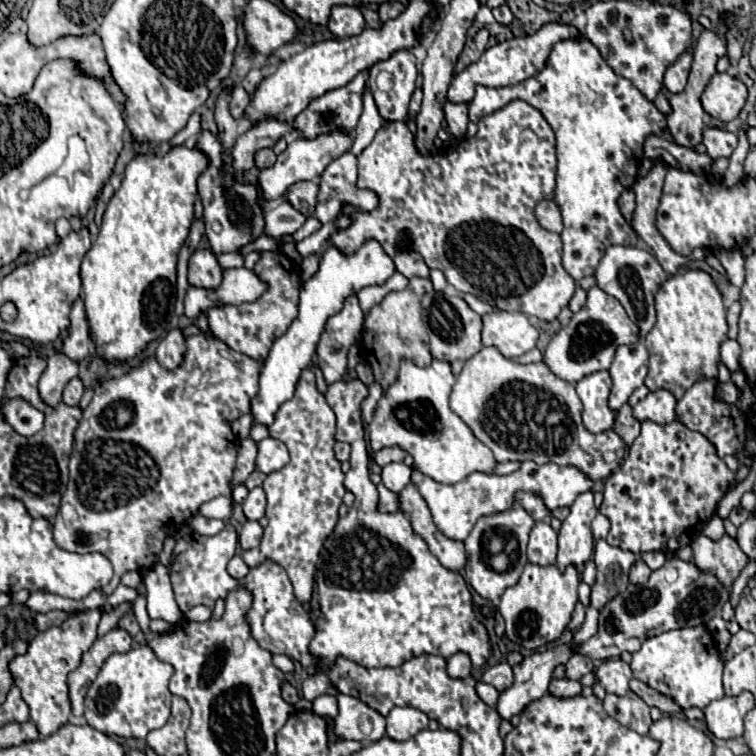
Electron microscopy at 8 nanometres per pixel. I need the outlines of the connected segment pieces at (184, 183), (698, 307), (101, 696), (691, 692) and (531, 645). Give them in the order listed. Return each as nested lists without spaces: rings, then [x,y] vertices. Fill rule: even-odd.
[[[184,144],[172,146],[164,156],[138,154],[130,160],[120,190],[112,196],[100,234],[84,256],[82,262],[82,286],[84,306],[90,322],[90,332],[96,336],[96,352],[106,360],[130,360],[138,356],[150,340],[160,338],[168,324],[168,312],[176,300],[176,256],[186,242],[196,202],[196,180],[208,168],[210,160]]]
[[[682,270],[682,274],[672,274],[668,280],[658,288],[656,294],[656,324],[650,330],[650,334],[644,338],[644,346],[650,354],[648,364],[648,376],[646,386],[650,390],[666,388],[674,392],[676,398],[682,398],[684,392],[702,376],[714,378],[718,374],[718,362],[720,362],[720,344],[726,340],[728,324],[726,324],[726,308],[722,302],[722,294],[718,292],[712,276],[704,270]]]
[[[148,644],[110,656],[86,694],[84,716],[88,726],[120,738],[146,738],[148,732],[162,728],[170,718],[172,694],[168,682],[172,674],[174,668],[158,660]]]
[[[706,626],[670,630],[660,636],[644,640],[642,648],[632,654],[632,672],[634,678],[646,682],[650,688],[672,698],[680,708],[706,708],[706,704],[724,698],[722,688],[722,670],[724,662],[716,646],[704,636]]]
[[[526,564],[518,584],[508,588],[500,598],[498,612],[506,622],[506,636],[526,650],[536,650],[560,638],[566,624],[570,622],[574,604],[578,602],[578,584],[580,574],[572,564],[566,566],[566,570],[560,570],[556,564]]]

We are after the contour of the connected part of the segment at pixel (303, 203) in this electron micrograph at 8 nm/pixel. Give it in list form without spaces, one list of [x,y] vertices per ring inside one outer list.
[[[306,180],[306,182],[298,182],[290,186],[288,192],[284,194],[284,200],[290,202],[298,212],[312,216],[316,206],[316,194],[318,194],[318,184]]]

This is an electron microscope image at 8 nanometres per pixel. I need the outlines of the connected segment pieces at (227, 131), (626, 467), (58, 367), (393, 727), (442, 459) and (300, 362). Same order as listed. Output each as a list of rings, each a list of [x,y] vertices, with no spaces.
[[[222,92],[222,96],[218,96],[218,100],[216,100],[216,124],[220,130],[220,142],[224,146],[224,152],[228,152],[228,148],[236,142],[236,138],[252,126],[246,119],[236,120],[230,116],[228,100],[230,100],[228,92]]]
[[[650,420],[642,422],[642,432],[630,446],[628,458],[620,468],[606,480],[604,502],[600,512],[610,520],[612,528],[608,534],[608,544],[630,552],[666,550],[676,552],[678,548],[690,544],[704,528],[704,524],[714,514],[726,486],[734,482],[734,472],[730,472],[724,460],[718,458],[716,448],[700,432],[688,430],[682,422],[674,420],[670,424],[654,424]]]
[[[56,352],[52,358],[48,358],[48,368],[38,384],[42,400],[50,406],[56,406],[62,400],[64,386],[76,376],[78,376],[78,364],[74,364],[74,360],[66,360],[62,352]]]
[[[412,706],[392,708],[392,712],[386,716],[386,722],[386,734],[394,740],[408,740],[420,730],[428,728],[428,716]]]
[[[402,360],[396,382],[384,390],[368,424],[370,448],[378,452],[382,448],[398,446],[414,458],[414,470],[444,484],[460,482],[472,472],[492,474],[496,466],[494,454],[448,406],[454,382],[456,376],[446,360],[432,360],[426,368],[416,366],[412,360]]]
[[[368,240],[354,256],[346,256],[336,248],[324,250],[320,258],[318,272],[306,280],[306,288],[302,284],[300,290],[300,304],[298,304],[298,318],[292,322],[286,334],[282,334],[278,340],[274,340],[274,346],[264,362],[264,368],[260,372],[260,390],[256,398],[252,400],[252,416],[254,422],[270,426],[280,404],[290,400],[294,396],[296,382],[300,378],[300,372],[312,364],[312,356],[316,352],[320,334],[324,332],[326,320],[342,310],[342,302],[346,296],[354,292],[360,292],[366,286],[382,286],[386,280],[396,272],[392,258],[380,248],[376,240]]]

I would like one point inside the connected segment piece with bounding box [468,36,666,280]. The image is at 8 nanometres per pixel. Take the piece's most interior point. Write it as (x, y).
(601, 121)

